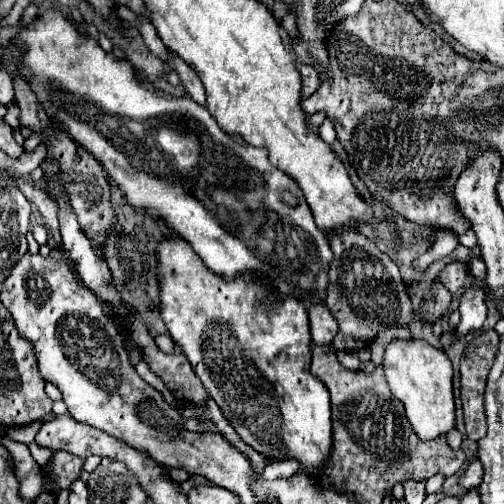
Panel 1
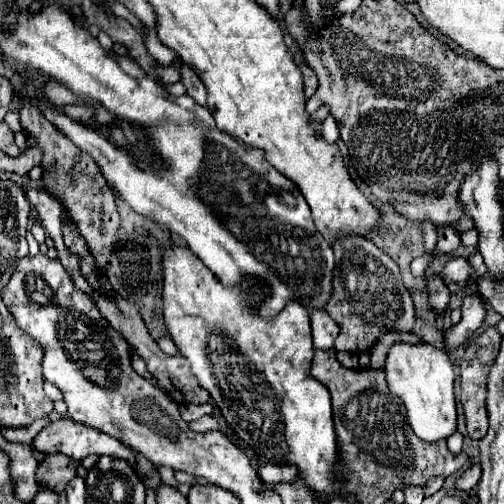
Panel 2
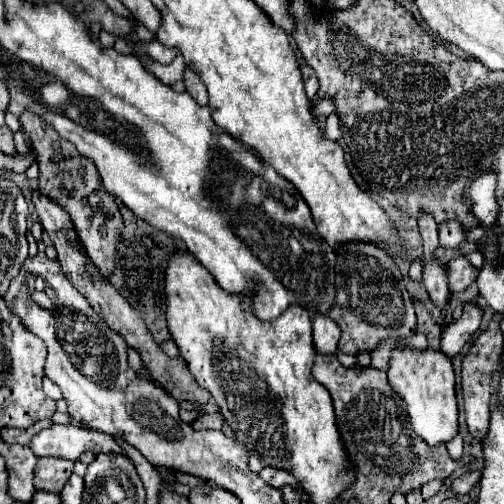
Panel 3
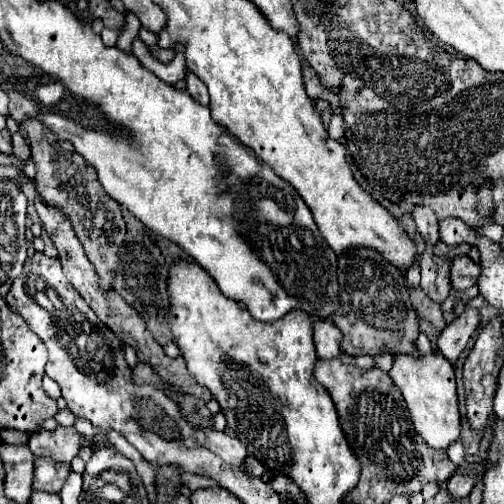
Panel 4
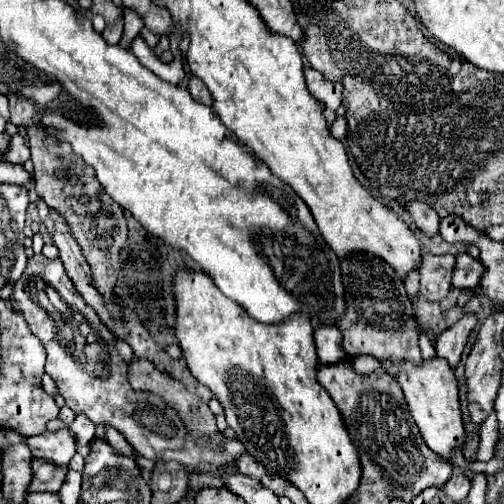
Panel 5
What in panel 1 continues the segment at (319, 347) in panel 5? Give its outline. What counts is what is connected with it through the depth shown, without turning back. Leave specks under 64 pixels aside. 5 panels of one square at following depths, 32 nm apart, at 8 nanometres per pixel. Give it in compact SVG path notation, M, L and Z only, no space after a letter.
M324 302L312 304L308 308L308 316L310 316L312 342L316 342L316 344L330 344L332 338L336 336L338 328L336 328L336 320L334 320L332 312L328 310L328 306Z

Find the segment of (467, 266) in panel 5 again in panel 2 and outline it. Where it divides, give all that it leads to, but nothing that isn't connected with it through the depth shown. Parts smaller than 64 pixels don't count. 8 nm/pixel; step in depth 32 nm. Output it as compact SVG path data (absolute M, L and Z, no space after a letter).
M452 258L446 262L444 270L442 270L442 278L444 278L444 284L448 286L448 290L452 294L458 294L460 290L464 290L464 284L468 282L472 274L472 268L468 264L468 260L464 258Z

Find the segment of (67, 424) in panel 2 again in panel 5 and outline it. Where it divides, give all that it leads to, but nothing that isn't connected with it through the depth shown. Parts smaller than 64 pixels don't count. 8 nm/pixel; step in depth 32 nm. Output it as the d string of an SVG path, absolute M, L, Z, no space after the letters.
M66 428L56 432L42 432L38 436L30 436L28 446L36 458L44 458L54 464L68 464L76 454L76 436Z

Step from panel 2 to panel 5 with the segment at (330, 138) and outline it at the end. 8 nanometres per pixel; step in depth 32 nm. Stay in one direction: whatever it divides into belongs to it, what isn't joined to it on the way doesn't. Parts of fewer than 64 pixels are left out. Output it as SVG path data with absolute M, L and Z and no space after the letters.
M336 116L336 120L330 124L330 132L332 132L332 136L334 138L338 138L338 140L344 140L344 136L346 136L346 118L344 116Z

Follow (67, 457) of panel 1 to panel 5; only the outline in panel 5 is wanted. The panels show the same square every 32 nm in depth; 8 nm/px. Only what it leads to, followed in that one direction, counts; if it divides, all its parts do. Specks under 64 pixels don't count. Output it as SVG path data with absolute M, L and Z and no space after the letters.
M34 458L32 460L32 484L30 492L58 492L60 486L64 484L68 466L56 466L50 460L44 458Z

